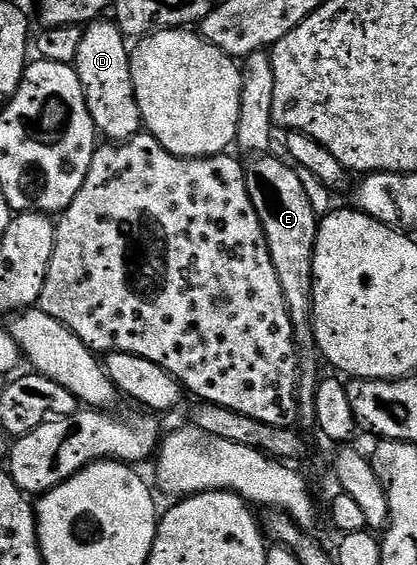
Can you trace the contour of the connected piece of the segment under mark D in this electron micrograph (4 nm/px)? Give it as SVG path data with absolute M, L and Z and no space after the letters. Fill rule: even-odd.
M95 21L82 32L80 49L73 61L73 68L80 77L84 89L84 101L94 122L94 130L99 136L107 135L107 140L115 144L126 142L143 130L142 114L136 101L130 72L130 53L127 36L122 34L113 21Z

